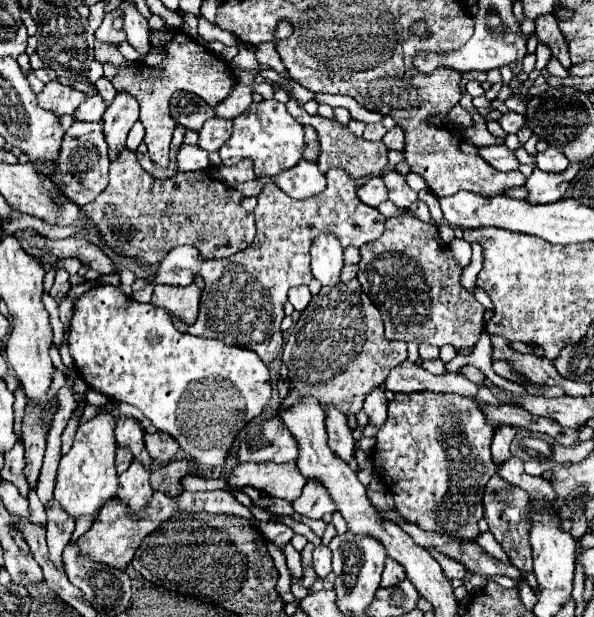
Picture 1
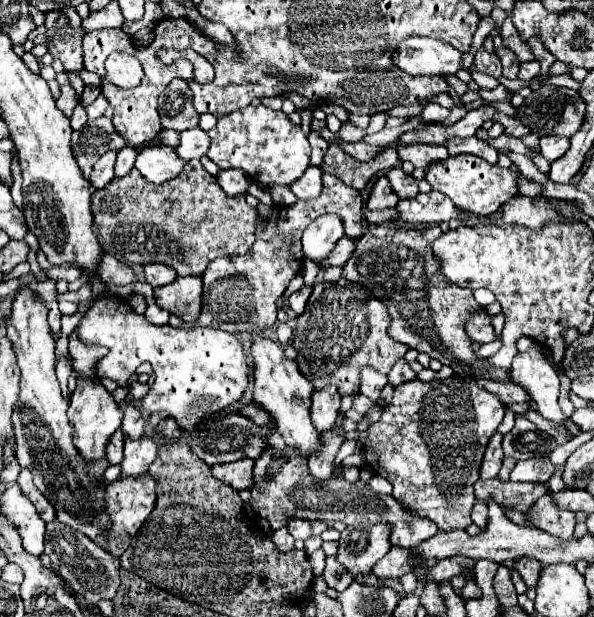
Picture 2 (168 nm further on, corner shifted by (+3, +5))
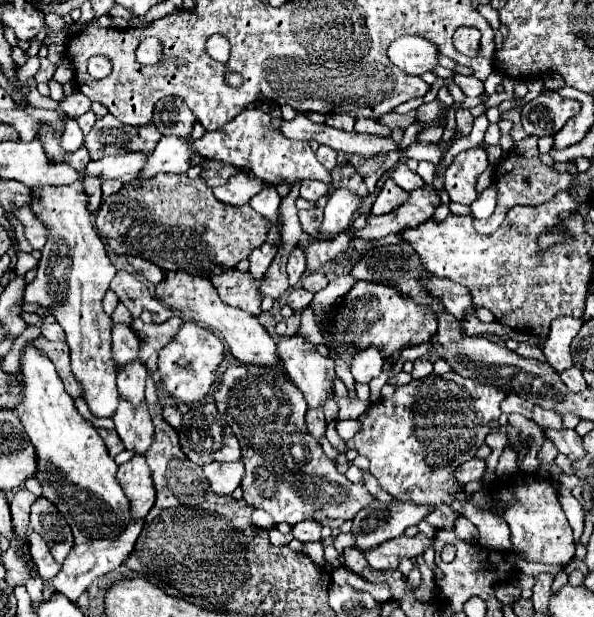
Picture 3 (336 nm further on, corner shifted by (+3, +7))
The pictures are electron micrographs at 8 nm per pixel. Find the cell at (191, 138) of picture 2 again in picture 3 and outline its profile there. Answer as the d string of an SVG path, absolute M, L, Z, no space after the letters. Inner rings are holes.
M163 136L155 152L147 158L145 166L139 172L139 180L151 180L159 172L187 172L189 158L195 152L193 142L177 136Z

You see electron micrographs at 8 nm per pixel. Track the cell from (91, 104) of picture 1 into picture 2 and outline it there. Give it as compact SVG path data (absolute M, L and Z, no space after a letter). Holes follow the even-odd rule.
M77 104L75 110L73 110L73 116L71 116L71 128L81 128L83 124L87 122L87 112L85 112L85 106L83 104Z

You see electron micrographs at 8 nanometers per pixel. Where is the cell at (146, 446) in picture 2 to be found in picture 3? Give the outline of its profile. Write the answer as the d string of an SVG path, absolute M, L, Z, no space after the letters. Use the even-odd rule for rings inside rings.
M119 398L119 408L113 414L113 422L127 450L137 454L147 452L153 436L153 422L145 400L139 406L133 406L129 400Z

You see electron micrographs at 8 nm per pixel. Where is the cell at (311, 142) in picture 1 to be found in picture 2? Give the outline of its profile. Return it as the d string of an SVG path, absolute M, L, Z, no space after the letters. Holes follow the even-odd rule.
M315 130L309 132L309 142L311 142L311 164L313 164L313 166L319 166L321 160L323 160L325 150L329 148L329 142L325 142L325 140L321 138L321 134L315 132Z

